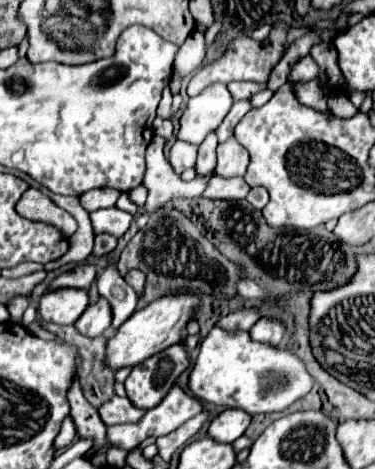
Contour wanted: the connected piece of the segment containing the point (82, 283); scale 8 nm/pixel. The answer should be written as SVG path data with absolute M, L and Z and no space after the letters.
M80 264L68 272L62 272L52 284L52 288L84 288L88 290L92 286L92 282L96 280L96 266L94 264Z

